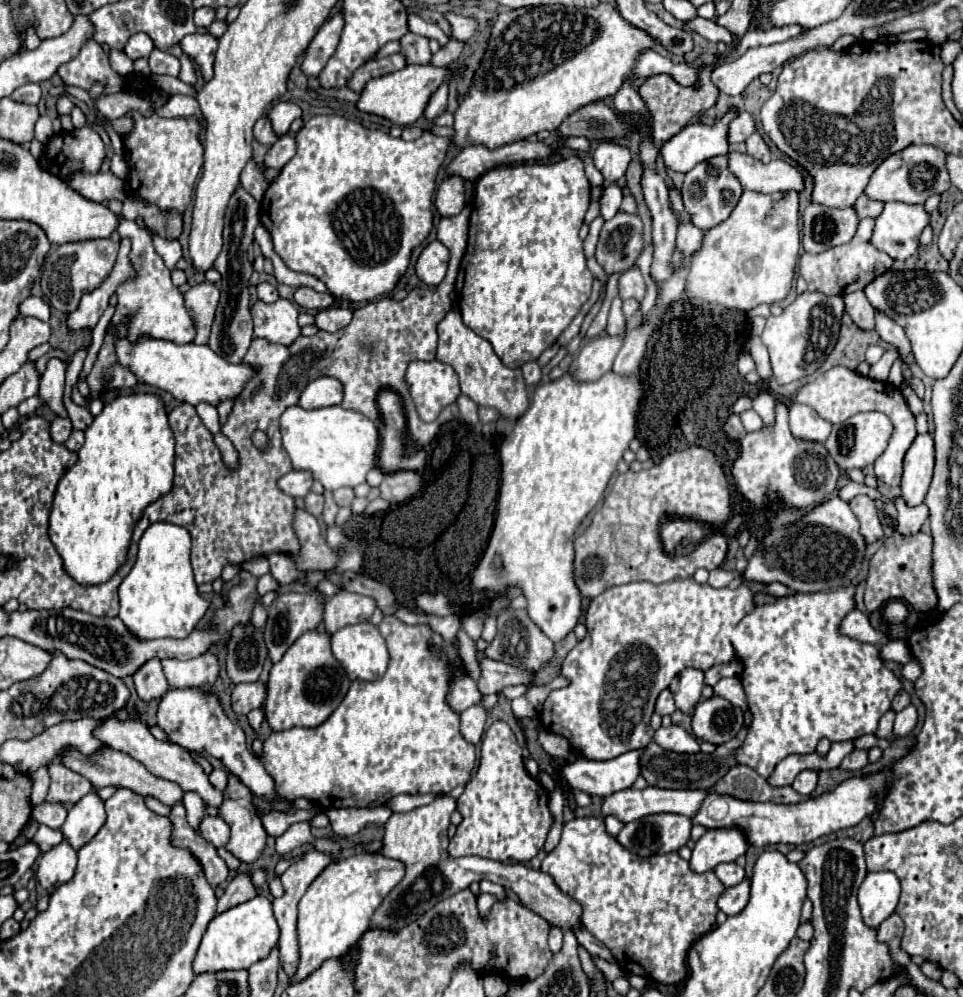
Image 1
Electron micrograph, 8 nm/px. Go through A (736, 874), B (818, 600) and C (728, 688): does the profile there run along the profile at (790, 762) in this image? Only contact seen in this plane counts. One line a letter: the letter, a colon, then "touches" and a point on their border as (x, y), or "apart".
A: apart
B: touches (785, 757)
C: apart

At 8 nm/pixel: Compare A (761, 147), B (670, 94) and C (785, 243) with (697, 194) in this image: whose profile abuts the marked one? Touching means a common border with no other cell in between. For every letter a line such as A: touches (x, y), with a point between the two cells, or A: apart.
A: apart
B: apart
C: touches (729, 214)

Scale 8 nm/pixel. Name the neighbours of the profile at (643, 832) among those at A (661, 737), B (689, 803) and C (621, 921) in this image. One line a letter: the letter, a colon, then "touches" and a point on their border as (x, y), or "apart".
A: apart
B: touches (660, 813)
C: touches (641, 855)

